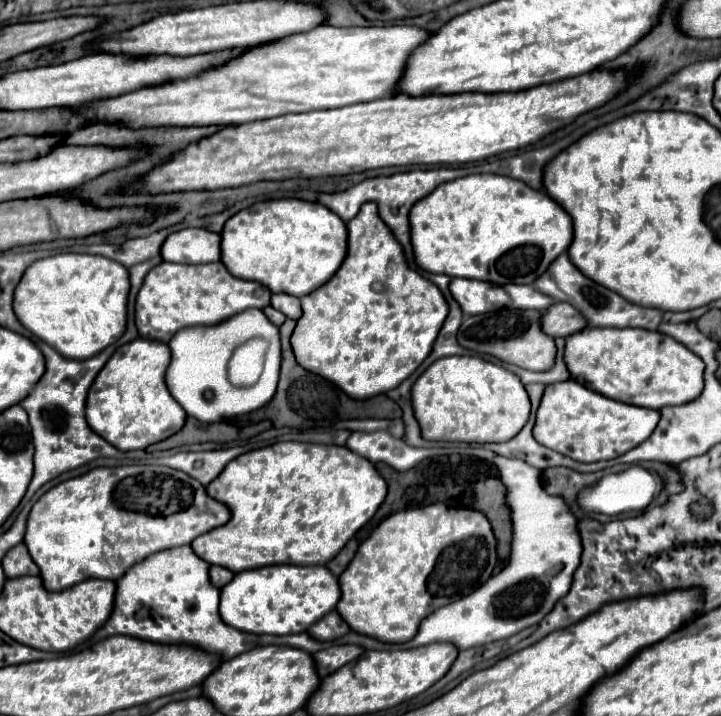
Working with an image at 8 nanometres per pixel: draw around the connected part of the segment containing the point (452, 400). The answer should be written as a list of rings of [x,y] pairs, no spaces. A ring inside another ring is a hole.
[[[443,357],[435,361],[415,381],[411,395],[415,417],[423,429],[423,437],[429,441],[507,441],[523,429],[531,409],[529,395],[519,377],[481,357]]]

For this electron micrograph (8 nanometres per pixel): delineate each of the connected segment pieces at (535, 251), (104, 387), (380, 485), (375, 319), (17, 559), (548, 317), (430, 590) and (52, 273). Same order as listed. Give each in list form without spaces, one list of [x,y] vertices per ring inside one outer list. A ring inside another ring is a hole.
[[[467,175],[443,183],[411,209],[415,261],[429,273],[531,285],[569,249],[573,221],[547,193],[505,175]]]
[[[137,337],[135,341],[121,345],[111,355],[111,359],[91,385],[85,407],[87,423],[95,433],[99,433],[119,451],[145,449],[171,437],[183,427],[183,409],[169,395],[169,389],[165,385],[169,357],[171,353],[165,343]]]
[[[285,441],[243,453],[207,485],[207,493],[231,509],[231,521],[211,533],[199,535],[191,547],[209,565],[221,565],[239,573],[277,563],[325,565],[375,515],[385,501],[387,483],[371,461],[351,453],[347,447]]]
[[[375,203],[363,205],[363,209],[347,223],[347,231],[349,251],[339,271],[323,287],[301,297],[303,317],[297,321],[291,335],[291,347],[297,363],[307,371],[329,379],[351,399],[371,399],[401,385],[427,359],[449,313],[449,305],[437,285],[407,265],[403,247],[391,229],[383,225]],[[375,283],[381,283],[383,289],[377,289]]]
[[[23,543],[15,545],[11,553],[3,559],[3,571],[9,579],[13,577],[23,577],[23,575],[39,575],[39,567],[33,563],[27,547]]]
[[[553,303],[543,315],[543,329],[551,337],[569,337],[587,327],[587,319],[567,303]]]
[[[431,503],[417,509],[397,511],[359,545],[359,553],[339,577],[341,599],[339,615],[353,631],[369,635],[385,643],[405,643],[415,637],[419,623],[435,609],[457,601],[463,593],[479,589],[497,565],[497,539],[485,513],[461,507],[447,507],[445,503]]]
[[[61,253],[27,267],[15,289],[13,309],[35,337],[43,337],[63,357],[89,359],[125,333],[127,297],[129,271],[117,261],[103,255]]]

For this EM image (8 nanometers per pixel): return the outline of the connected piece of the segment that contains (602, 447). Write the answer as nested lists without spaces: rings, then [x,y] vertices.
[[[569,379],[545,387],[541,405],[537,409],[537,423],[533,435],[541,445],[555,449],[561,455],[567,455],[581,463],[593,463],[615,459],[637,447],[655,431],[657,423],[659,411],[607,399]]]

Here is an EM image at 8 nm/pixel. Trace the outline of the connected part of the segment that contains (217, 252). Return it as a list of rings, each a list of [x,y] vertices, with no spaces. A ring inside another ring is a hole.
[[[181,229],[163,243],[161,257],[171,263],[213,263],[221,261],[221,235],[207,229]]]

